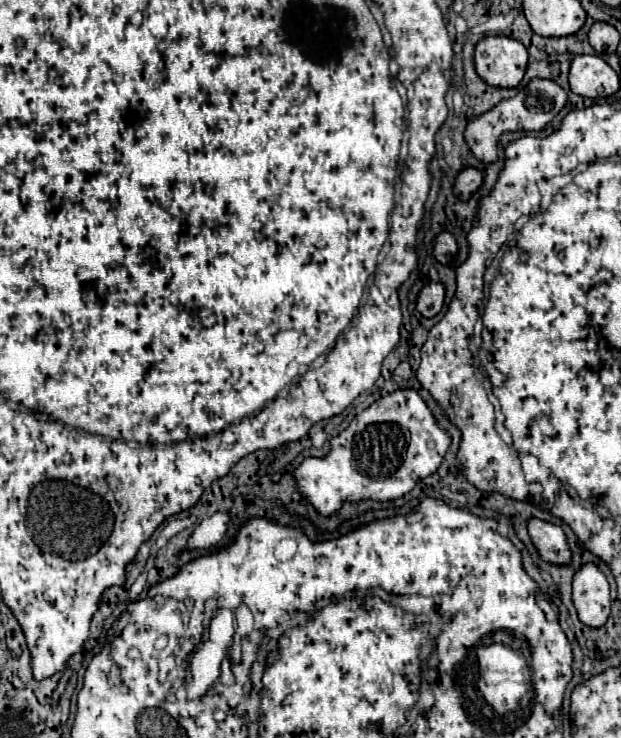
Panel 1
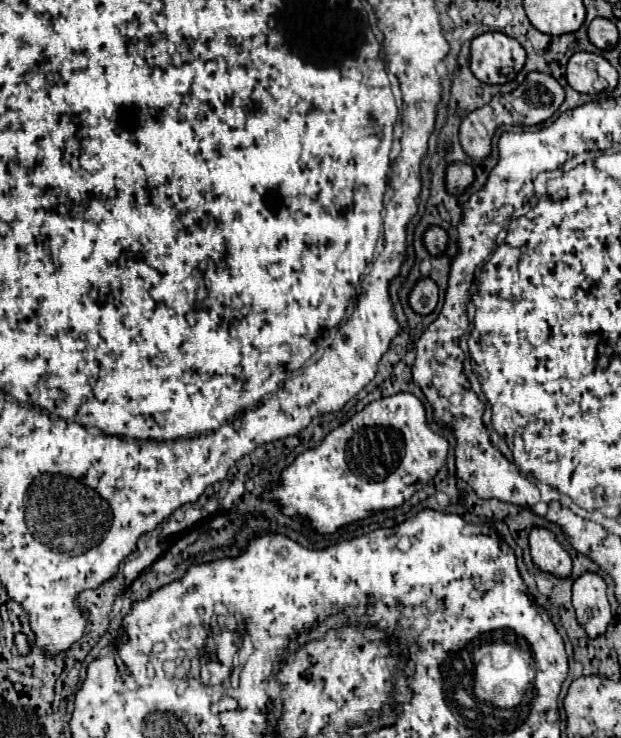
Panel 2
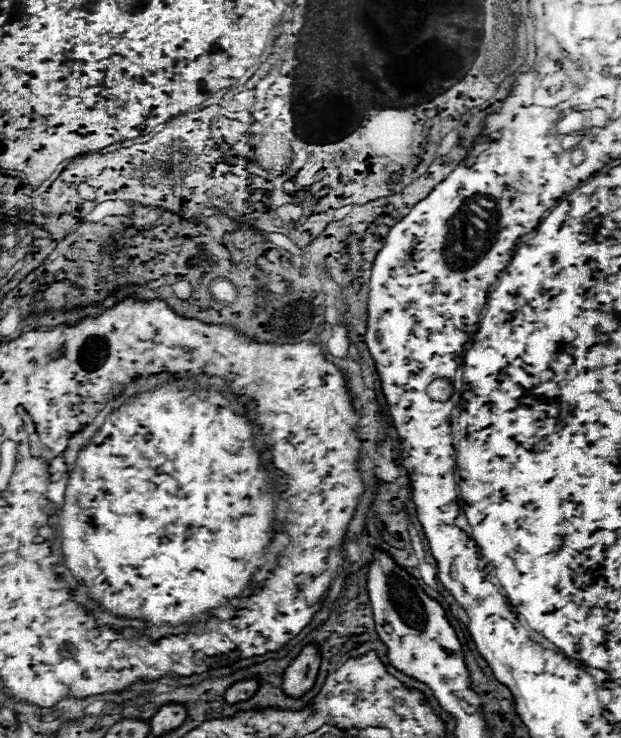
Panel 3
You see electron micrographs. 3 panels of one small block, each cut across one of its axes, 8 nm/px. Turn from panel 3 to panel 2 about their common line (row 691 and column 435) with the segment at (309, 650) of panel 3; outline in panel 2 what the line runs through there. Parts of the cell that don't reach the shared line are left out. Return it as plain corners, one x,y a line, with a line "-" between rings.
422,278
412,294
410,294
410,306
414,308
414,312
422,314
422,316
428,316
434,312
438,304
438,286
432,278

